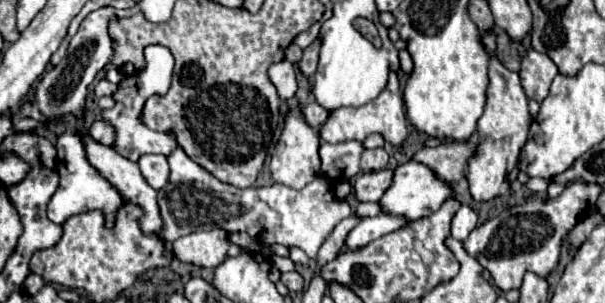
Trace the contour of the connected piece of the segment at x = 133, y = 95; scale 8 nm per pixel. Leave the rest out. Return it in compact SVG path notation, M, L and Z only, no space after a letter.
M151 45L145 49L145 59L147 59L147 67L131 77L125 77L119 83L117 93L113 95L117 105L113 109L103 111L103 117L107 121L111 121L117 127L117 141L115 141L115 151L131 161L137 161L141 155L147 153L161 153L161 155L169 155L177 143L175 137L163 131L151 131L145 123L143 123L143 103L151 97L151 95L165 95L169 91L171 85L171 75L173 75L173 55L167 47L161 45Z

